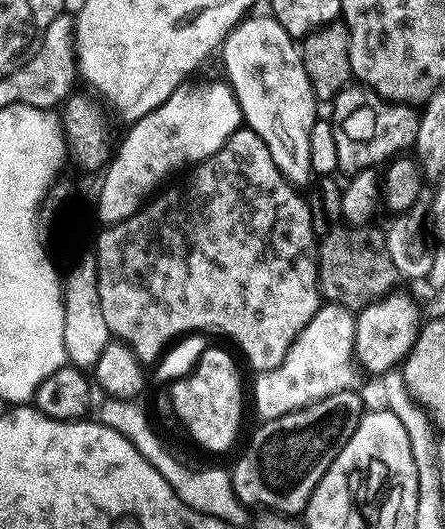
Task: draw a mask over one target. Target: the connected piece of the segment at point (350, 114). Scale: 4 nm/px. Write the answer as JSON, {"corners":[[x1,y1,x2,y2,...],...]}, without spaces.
{"corners":[[357,83,342,89,333,98,331,108,335,147,339,151,337,167,342,174,354,175,364,169,384,166,404,154,404,149,412,150,419,135,419,113,414,106,384,101,372,89]]}

